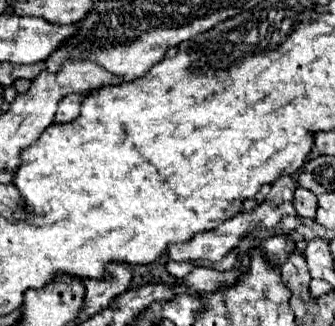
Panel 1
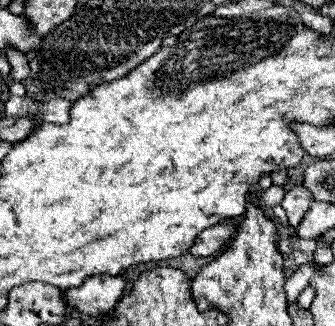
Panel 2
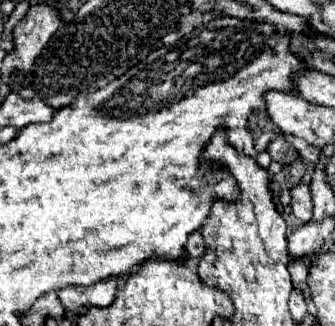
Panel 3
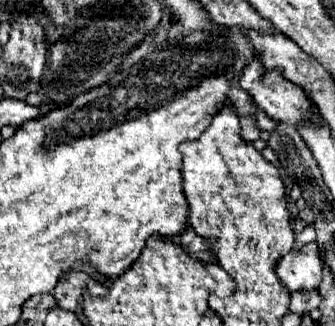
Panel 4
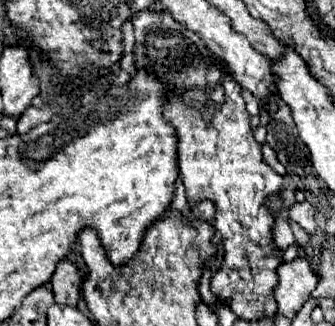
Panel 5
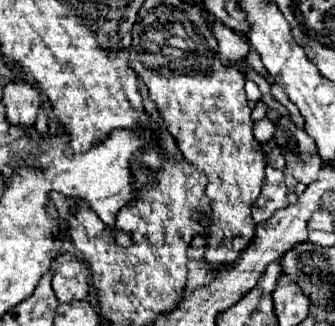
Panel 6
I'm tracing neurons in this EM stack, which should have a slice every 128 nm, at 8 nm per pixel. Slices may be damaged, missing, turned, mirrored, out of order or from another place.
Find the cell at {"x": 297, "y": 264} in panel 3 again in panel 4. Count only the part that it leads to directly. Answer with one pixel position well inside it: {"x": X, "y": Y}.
{"x": 303, "y": 302}

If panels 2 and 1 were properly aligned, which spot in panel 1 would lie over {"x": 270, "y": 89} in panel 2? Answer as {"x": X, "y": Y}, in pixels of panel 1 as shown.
{"x": 269, "y": 87}

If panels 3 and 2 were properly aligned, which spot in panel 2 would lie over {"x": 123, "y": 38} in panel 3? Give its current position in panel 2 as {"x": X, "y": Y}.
{"x": 122, "y": 35}

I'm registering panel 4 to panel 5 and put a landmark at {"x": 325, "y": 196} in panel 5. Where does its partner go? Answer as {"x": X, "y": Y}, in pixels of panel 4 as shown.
{"x": 325, "y": 196}

